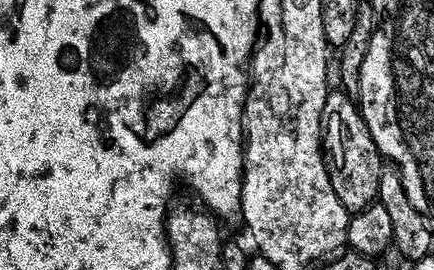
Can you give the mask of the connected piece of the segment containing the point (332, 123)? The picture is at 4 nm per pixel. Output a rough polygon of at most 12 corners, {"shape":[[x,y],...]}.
{"shape":[[333,89],[322,149],[349,212],[378,199],[386,162],[357,99]]}

